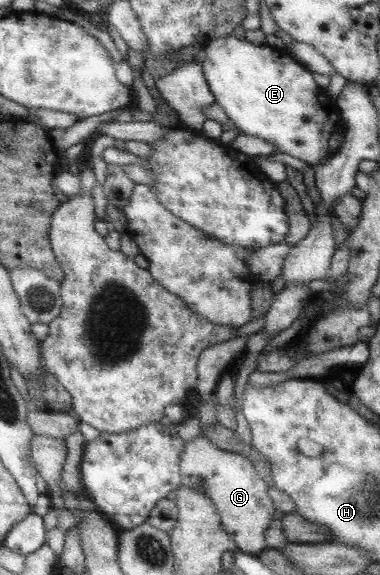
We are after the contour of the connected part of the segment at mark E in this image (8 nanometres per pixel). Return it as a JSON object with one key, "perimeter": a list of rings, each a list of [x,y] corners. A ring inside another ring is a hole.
{"perimeter":[[[234,36],[212,38],[204,42],[204,60],[201,67],[207,87],[215,103],[225,112],[229,121],[239,133],[255,136],[274,146],[275,152],[289,154],[308,165],[318,165],[323,156],[328,156],[328,137],[336,122],[340,120],[334,100],[316,85],[312,73],[308,72],[286,48],[270,47],[267,44],[254,45],[238,40]]]}

